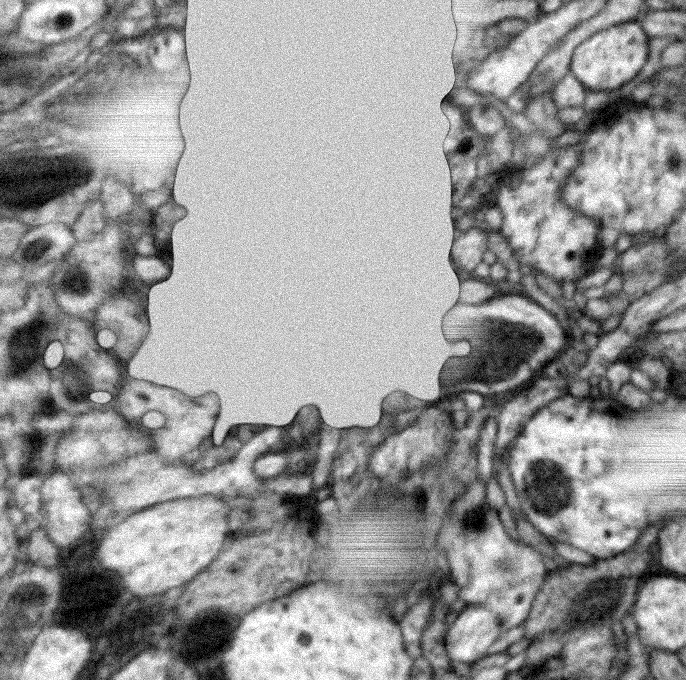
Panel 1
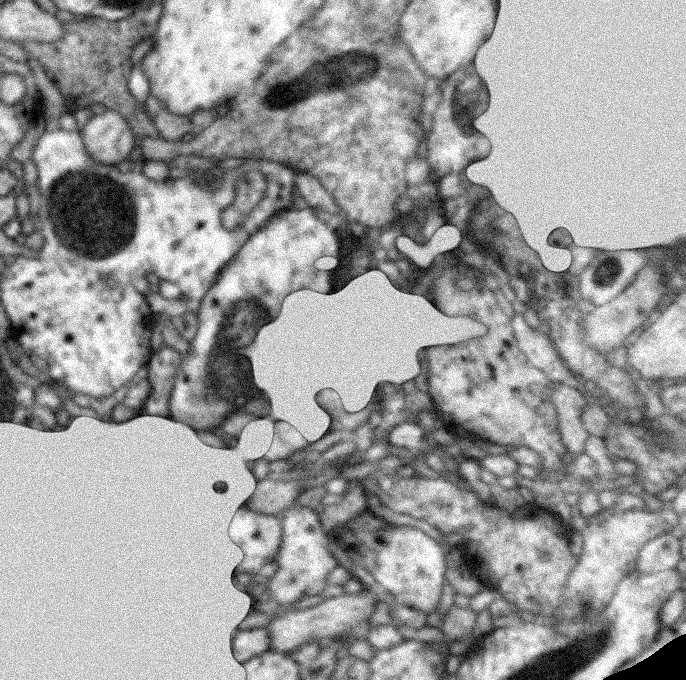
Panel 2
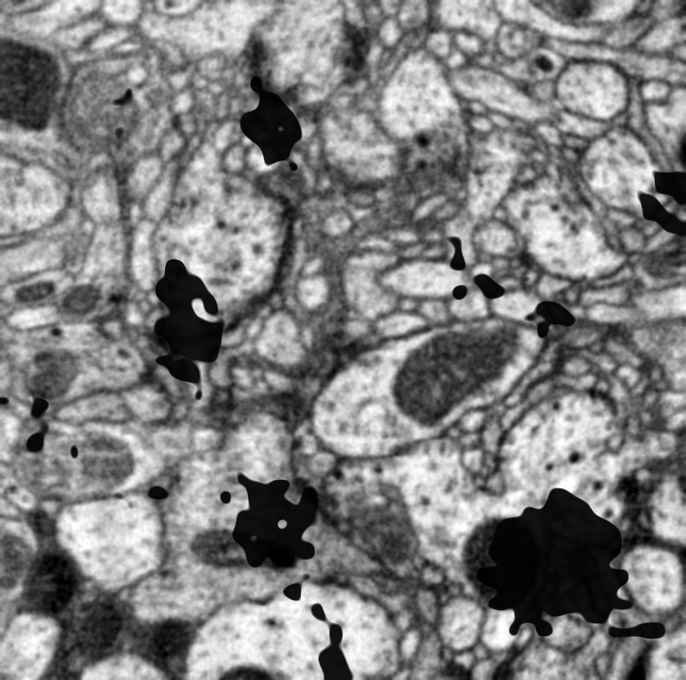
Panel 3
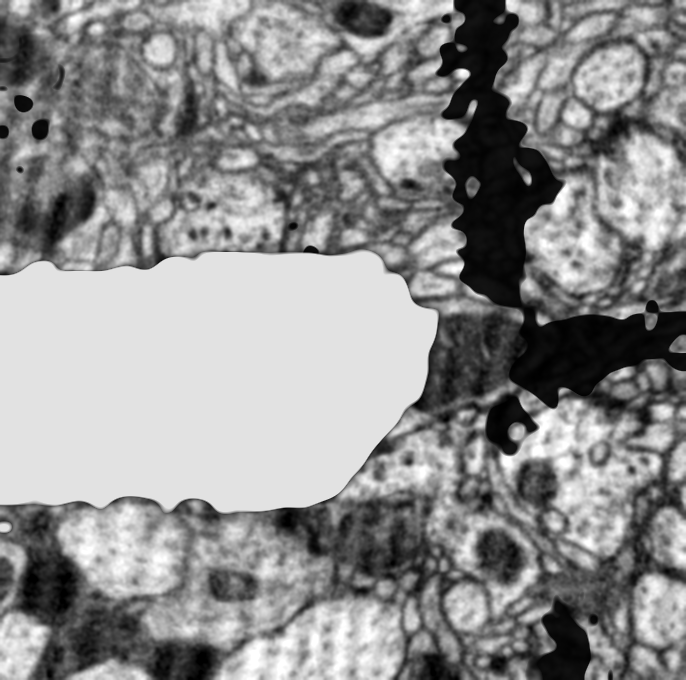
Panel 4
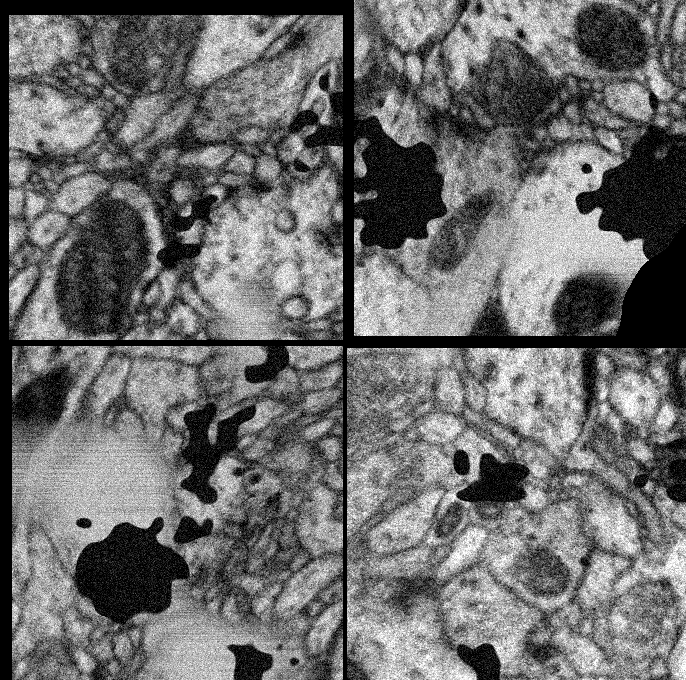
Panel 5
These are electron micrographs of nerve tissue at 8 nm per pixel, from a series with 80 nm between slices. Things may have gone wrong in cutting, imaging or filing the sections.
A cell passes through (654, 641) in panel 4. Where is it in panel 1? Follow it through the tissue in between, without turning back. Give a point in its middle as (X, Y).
(666, 613)

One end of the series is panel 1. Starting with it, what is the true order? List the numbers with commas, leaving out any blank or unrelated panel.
1, 4, 5, 3, 2

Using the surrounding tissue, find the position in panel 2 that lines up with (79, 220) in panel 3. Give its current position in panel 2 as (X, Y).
(616, 354)

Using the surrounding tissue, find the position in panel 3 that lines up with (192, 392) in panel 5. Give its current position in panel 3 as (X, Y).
(480, 32)

